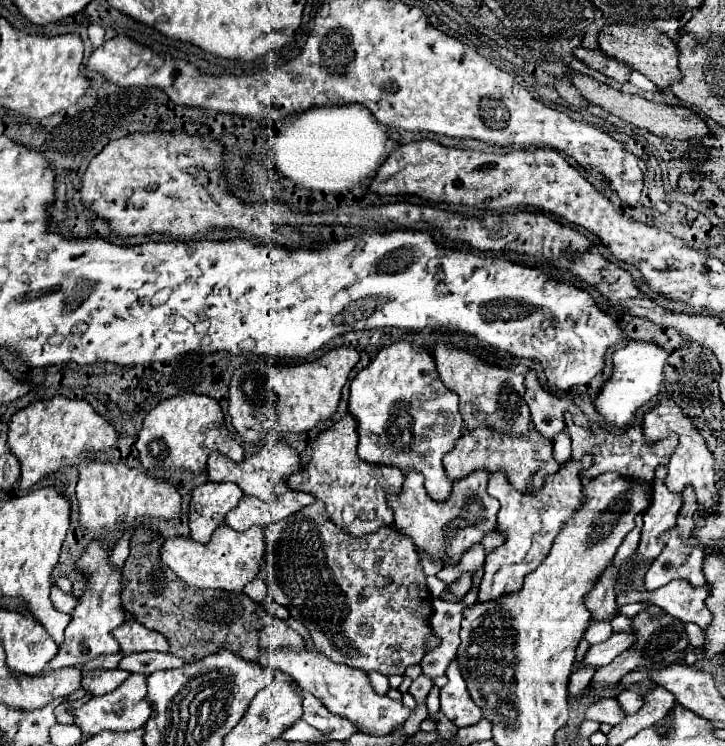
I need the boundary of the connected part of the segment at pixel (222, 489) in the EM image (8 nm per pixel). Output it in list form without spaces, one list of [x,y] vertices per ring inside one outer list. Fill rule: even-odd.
[[[205,482],[195,486],[189,502],[189,530],[197,542],[209,542],[213,530],[225,522],[229,510],[233,510],[243,492],[233,482]]]

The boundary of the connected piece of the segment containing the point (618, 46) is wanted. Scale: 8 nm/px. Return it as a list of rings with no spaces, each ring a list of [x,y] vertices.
[[[611,24],[611,26],[603,26],[599,36],[599,46],[605,54],[611,54],[615,58],[621,58],[621,62],[627,62],[627,66],[631,66],[633,70],[641,72],[643,76],[647,76],[651,82],[655,82],[659,86],[659,90],[665,90],[671,82],[679,80],[679,68],[677,68],[677,48],[673,44],[673,40],[659,32],[657,28],[649,26],[635,26],[635,24]]]

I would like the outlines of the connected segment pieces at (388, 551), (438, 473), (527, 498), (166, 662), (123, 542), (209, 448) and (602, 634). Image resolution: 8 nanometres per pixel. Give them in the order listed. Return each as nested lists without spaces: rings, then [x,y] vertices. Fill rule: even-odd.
[[[315,500],[285,520],[267,526],[265,534],[265,562],[271,568],[271,576],[267,580],[269,594],[309,630],[313,646],[319,652],[327,654],[333,662],[367,672],[379,672],[383,676],[403,674],[407,666],[421,662],[425,656],[425,642],[431,634],[433,606],[411,538],[393,526],[383,526],[363,538],[353,538],[347,530],[339,530],[329,520],[321,500]]]
[[[395,342],[385,346],[369,366],[365,366],[351,382],[349,412],[359,420],[359,458],[375,464],[395,464],[403,474],[407,470],[419,470],[425,476],[425,488],[437,502],[447,500],[451,492],[451,480],[443,468],[443,456],[463,430],[463,420],[457,408],[459,398],[443,384],[437,374],[433,356],[415,342]]]
[[[569,458],[567,464],[563,464],[555,474],[549,474],[545,484],[539,490],[531,490],[531,494],[515,490],[503,472],[489,474],[487,492],[489,496],[495,496],[501,502],[497,518],[499,528],[505,532],[507,540],[503,546],[487,554],[485,576],[479,586],[477,602],[487,602],[519,592],[523,588],[525,576],[543,562],[543,558],[551,550],[555,536],[563,528],[563,522],[567,522],[567,518],[571,518],[571,514],[575,514],[575,510],[583,504],[581,476],[579,476],[581,466],[583,466],[581,460]]]
[[[139,652],[139,654],[127,654],[119,668],[127,672],[137,672],[137,674],[153,674],[157,670],[169,670],[169,668],[181,668],[185,662],[183,658],[177,658],[167,652]]]
[[[131,530],[123,532],[121,538],[119,538],[119,542],[115,544],[113,554],[111,554],[111,562],[113,562],[113,566],[115,566],[117,570],[123,568],[123,562],[125,562],[127,556],[129,556],[129,538],[131,538],[131,534],[133,534]]]
[[[181,394],[159,402],[155,410],[145,416],[135,446],[139,450],[141,464],[147,470],[155,468],[171,472],[175,468],[181,468],[201,472],[207,468],[207,458],[213,450],[219,450],[233,462],[243,460],[243,448],[233,440],[231,432],[227,430],[219,402],[203,394]]]
[[[591,622],[585,630],[585,640],[589,644],[599,644],[611,636],[611,624],[609,622]]]

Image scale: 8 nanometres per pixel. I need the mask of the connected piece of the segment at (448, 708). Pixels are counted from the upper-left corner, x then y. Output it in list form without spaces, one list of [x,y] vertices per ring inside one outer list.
[[[455,658],[447,668],[447,678],[449,682],[441,688],[441,712],[459,728],[477,724],[483,714],[479,706],[475,706],[475,702],[471,700]]]

